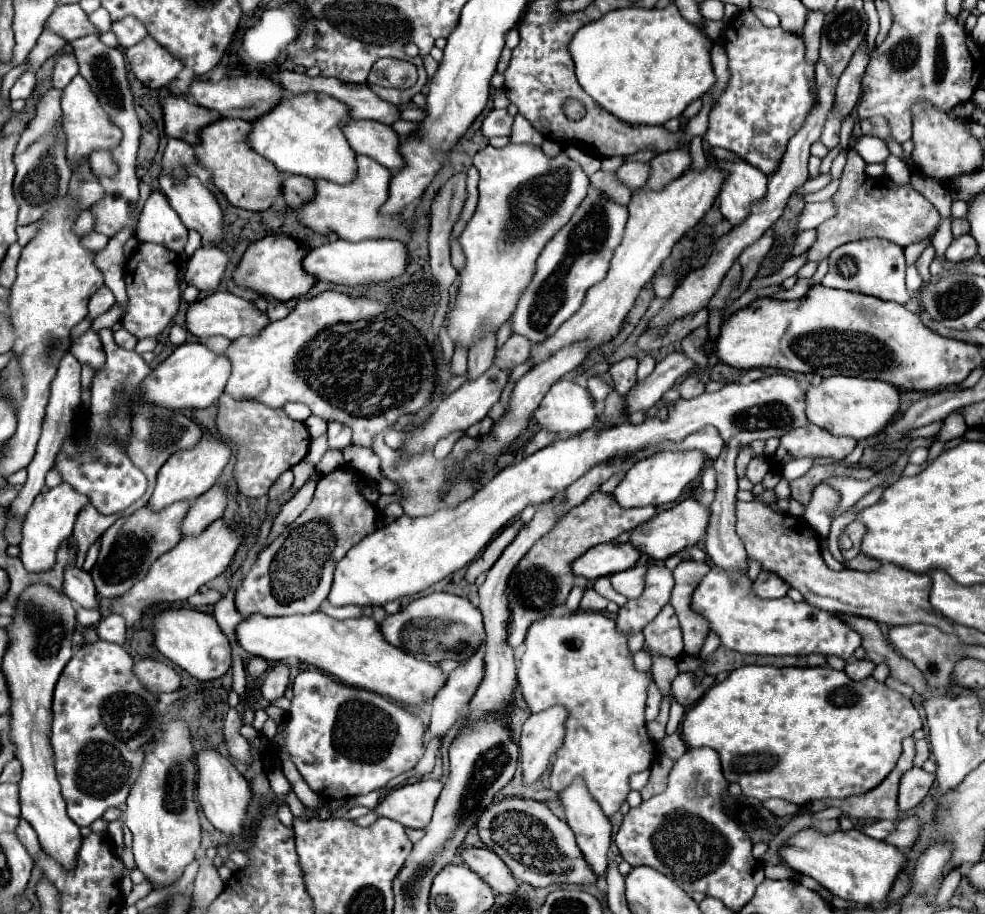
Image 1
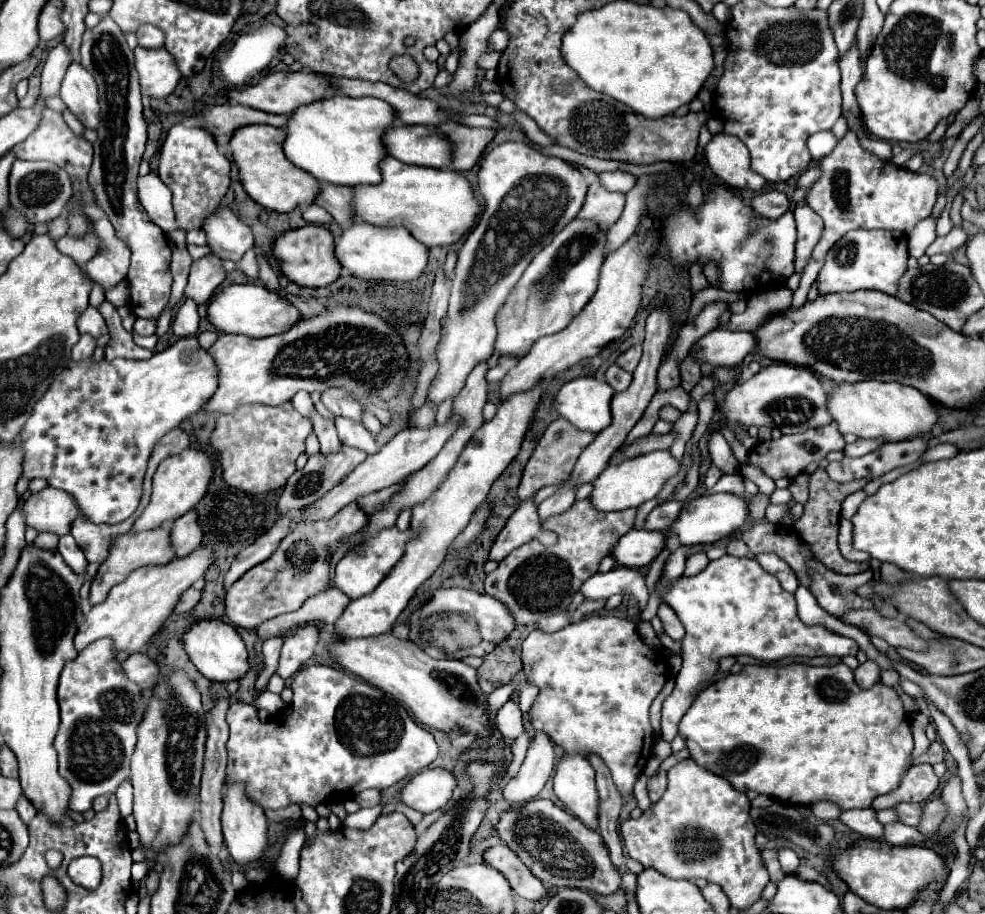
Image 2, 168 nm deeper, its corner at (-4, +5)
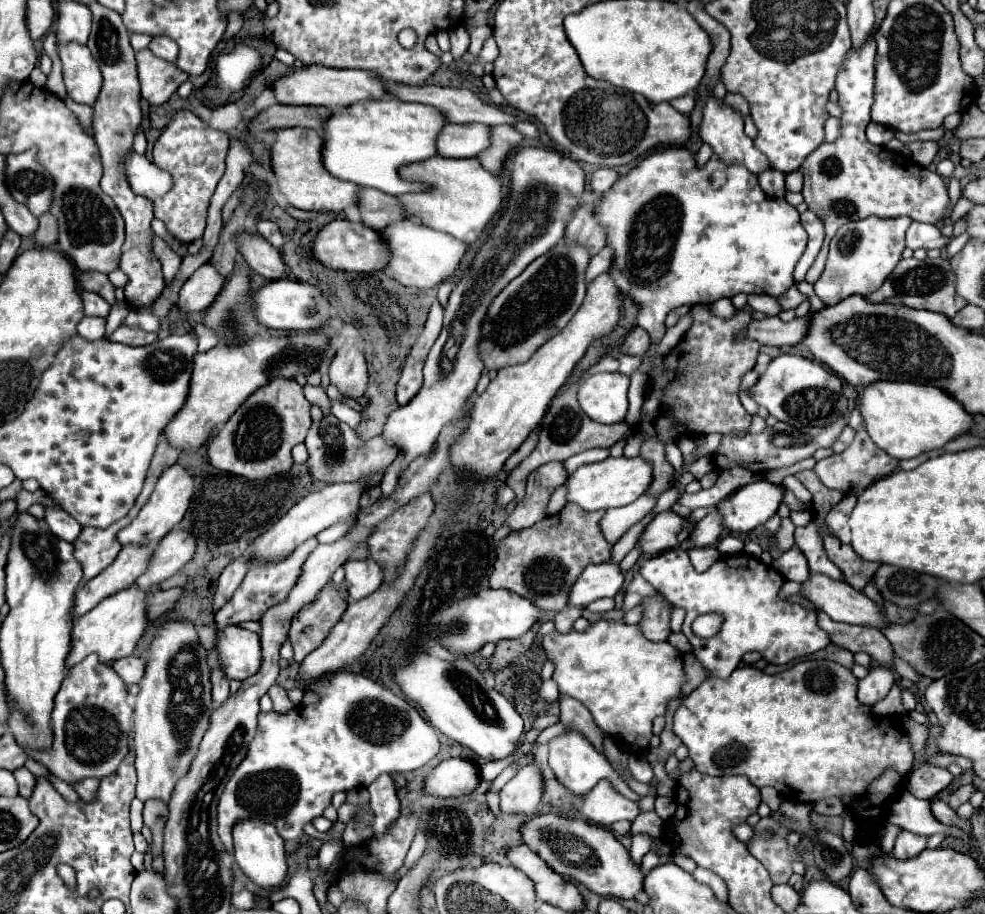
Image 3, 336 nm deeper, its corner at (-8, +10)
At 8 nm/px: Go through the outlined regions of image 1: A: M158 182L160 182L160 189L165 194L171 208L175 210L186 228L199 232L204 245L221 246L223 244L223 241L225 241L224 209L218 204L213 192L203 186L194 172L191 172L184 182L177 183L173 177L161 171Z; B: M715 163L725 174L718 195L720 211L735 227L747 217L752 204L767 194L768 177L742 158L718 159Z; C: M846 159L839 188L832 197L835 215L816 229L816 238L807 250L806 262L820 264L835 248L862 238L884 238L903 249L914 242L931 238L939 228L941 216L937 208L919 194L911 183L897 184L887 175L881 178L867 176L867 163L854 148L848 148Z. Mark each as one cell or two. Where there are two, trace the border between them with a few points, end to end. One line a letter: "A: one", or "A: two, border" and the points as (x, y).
A: one
B: one
C: one

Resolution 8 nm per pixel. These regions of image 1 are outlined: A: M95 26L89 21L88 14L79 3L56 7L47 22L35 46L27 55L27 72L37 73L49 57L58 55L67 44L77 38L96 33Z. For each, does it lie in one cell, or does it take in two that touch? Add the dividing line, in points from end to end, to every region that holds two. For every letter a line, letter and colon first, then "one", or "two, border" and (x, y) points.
A: two, border (44, 29), (49, 29), (56, 33), (67, 43)

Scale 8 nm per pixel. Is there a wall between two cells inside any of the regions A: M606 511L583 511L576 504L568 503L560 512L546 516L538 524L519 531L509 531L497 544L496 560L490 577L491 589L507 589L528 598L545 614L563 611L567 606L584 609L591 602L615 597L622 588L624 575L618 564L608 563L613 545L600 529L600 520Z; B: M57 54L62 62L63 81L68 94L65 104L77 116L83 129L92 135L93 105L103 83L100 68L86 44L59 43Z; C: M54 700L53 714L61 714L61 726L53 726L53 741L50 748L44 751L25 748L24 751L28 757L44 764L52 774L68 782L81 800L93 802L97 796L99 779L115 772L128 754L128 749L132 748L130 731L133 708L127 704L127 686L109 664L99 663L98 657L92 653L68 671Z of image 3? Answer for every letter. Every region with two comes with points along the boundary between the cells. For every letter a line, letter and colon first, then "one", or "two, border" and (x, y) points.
A: two, border (607, 563), (589, 564), (579, 573), (567, 592), (568, 605)
B: two, border (68, 95), (78, 102), (92, 106)
C: two, border (98, 779), (88, 776), (75, 780), (70, 784)

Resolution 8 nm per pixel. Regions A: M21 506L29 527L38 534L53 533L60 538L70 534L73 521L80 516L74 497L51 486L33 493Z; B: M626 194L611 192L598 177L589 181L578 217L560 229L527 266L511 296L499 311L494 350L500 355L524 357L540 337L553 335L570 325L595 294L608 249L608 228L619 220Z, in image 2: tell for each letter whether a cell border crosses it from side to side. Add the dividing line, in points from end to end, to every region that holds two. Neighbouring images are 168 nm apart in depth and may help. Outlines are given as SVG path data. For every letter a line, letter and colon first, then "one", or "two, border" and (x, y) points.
A: one
B: two, border (578, 216), (595, 220), (607, 230)

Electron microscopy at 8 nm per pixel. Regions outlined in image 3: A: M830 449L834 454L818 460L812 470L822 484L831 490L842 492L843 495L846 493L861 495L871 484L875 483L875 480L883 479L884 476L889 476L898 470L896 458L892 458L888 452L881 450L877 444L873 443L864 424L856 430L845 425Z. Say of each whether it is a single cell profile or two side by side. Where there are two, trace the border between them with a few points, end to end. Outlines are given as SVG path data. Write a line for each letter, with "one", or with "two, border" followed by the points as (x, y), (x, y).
A: two, border (856, 430), (850, 444), (842, 451), (834, 453)

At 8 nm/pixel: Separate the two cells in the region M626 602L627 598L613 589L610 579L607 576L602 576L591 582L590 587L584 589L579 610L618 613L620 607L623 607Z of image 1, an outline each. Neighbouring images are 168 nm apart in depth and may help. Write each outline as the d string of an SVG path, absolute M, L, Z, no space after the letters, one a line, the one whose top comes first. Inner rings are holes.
M607 576L599 577L594 582L591 582L592 588L598 592L603 598L608 598L610 602L615 602L617 606L623 607L626 604L627 598L622 594L619 594L619 591L613 589L611 581Z
M592 586L584 589L581 603L579 604L579 610L589 612L614 612L618 613L620 606L617 606L615 602L610 602L608 598L603 598Z

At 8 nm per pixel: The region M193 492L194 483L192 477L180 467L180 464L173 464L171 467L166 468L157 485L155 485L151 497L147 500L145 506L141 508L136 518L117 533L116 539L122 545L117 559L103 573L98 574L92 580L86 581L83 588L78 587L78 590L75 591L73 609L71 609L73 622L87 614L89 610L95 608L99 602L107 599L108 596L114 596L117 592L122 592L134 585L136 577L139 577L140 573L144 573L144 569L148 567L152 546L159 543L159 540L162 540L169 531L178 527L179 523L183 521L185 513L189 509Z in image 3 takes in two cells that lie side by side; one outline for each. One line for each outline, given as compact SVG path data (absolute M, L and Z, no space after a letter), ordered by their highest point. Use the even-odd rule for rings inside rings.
M173 464L171 467L166 468L145 506L141 508L139 514L128 526L119 530L116 539L119 540L122 547L128 547L128 544L136 544L136 546L156 545L169 531L178 527L179 523L183 521L185 513L189 509L193 492L192 477L180 467L180 464Z
M128 544L128 547L121 547L117 559L103 573L86 581L83 588L78 587L75 591L73 609L71 609L72 621L87 614L108 596L114 596L117 592L133 586L136 577L147 569L151 554L152 546Z

